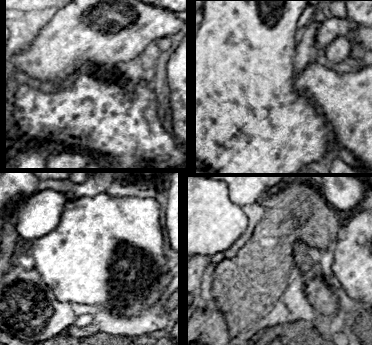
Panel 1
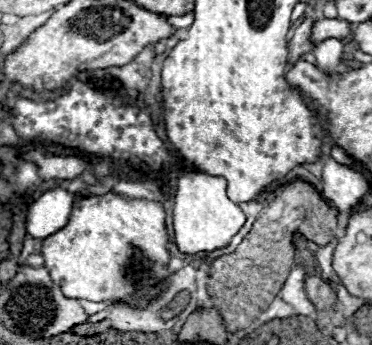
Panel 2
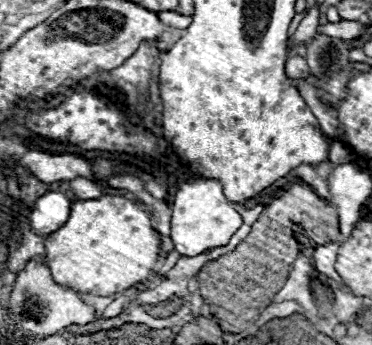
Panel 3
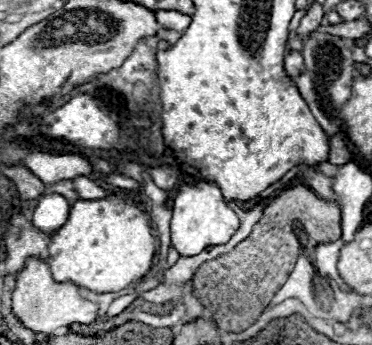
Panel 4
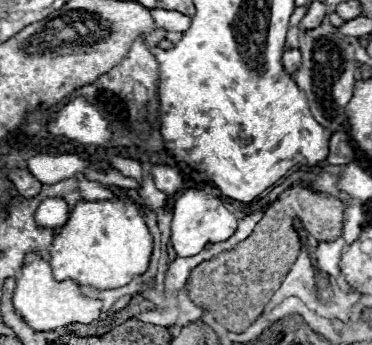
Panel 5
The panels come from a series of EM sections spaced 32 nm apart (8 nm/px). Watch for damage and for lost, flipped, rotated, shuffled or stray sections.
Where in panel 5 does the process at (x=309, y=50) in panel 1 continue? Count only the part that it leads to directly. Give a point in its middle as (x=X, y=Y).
(x=316, y=13)

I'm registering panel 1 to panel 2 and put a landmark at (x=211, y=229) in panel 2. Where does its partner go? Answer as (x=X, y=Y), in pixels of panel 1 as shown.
(x=212, y=233)

